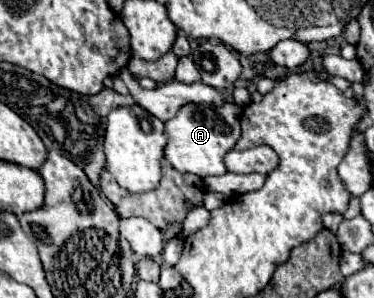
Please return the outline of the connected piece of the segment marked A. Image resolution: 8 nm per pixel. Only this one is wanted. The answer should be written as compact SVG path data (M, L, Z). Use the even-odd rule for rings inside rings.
M225 103L221 107L215 105L183 105L179 113L165 123L165 133L169 137L165 145L165 159L181 173L193 173L197 177L223 175L227 167L223 163L225 153L235 145L241 135L239 129L239 113L241 109L235 103Z

